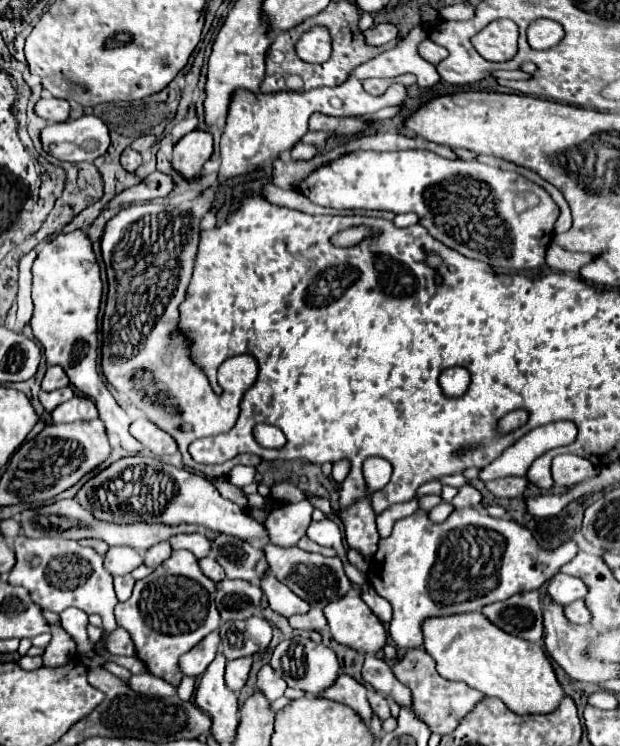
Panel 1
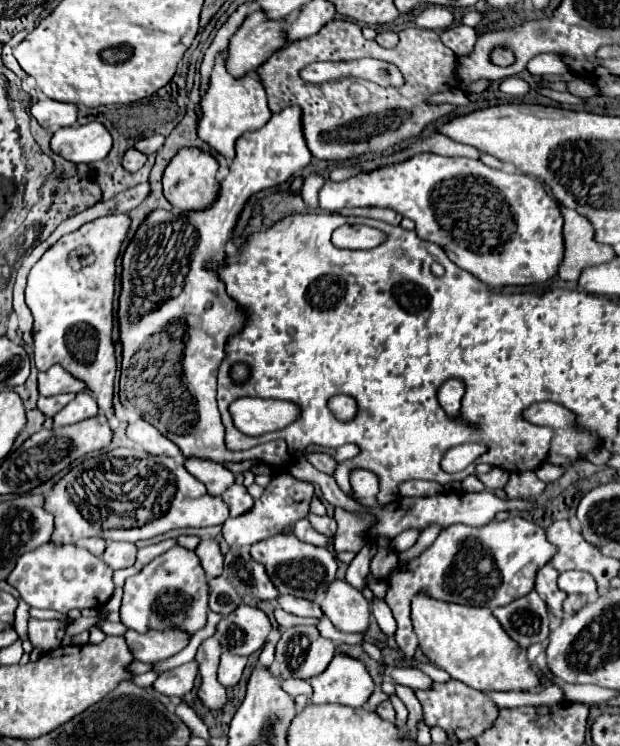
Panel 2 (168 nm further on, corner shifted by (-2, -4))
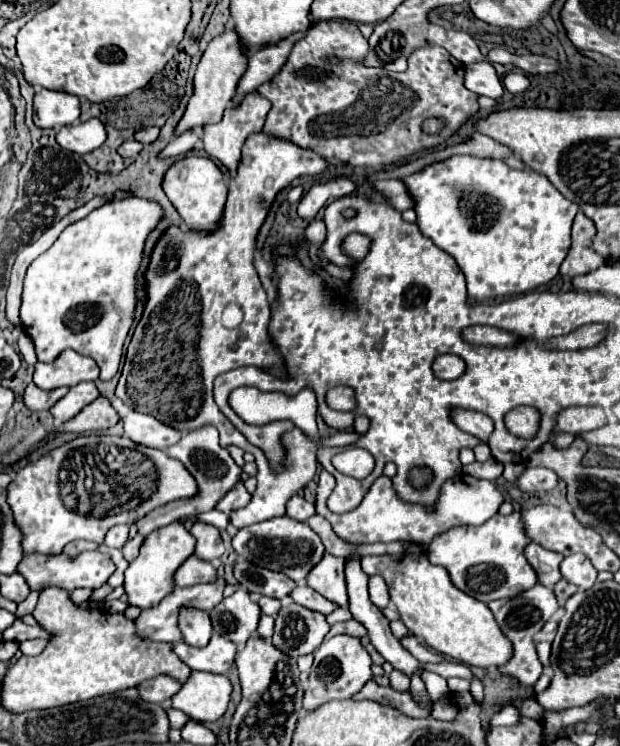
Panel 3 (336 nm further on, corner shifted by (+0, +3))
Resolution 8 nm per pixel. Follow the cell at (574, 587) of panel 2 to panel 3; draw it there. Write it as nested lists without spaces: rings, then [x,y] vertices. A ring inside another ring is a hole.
[[[584,554],[566,556],[560,564],[560,572],[570,584],[576,584],[584,590],[592,588],[596,582],[596,568],[590,564],[590,560]]]

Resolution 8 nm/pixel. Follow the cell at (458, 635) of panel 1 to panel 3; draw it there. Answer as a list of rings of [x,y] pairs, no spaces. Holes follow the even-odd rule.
[[[424,552],[406,554],[400,562],[394,562],[388,554],[362,556],[362,568],[368,576],[384,576],[390,588],[390,600],[396,604],[404,626],[438,654],[476,668],[500,668],[514,654],[510,640],[498,628],[490,608],[458,590],[450,582],[448,572],[430,564]]]

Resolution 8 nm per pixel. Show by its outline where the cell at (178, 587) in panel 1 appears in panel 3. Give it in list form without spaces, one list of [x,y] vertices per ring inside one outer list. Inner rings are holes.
[[[180,522],[168,524],[148,534],[140,548],[140,556],[134,562],[130,562],[130,566],[124,572],[126,576],[124,590],[128,596],[128,604],[138,606],[140,610],[158,606],[158,602],[166,598],[176,586],[174,570],[178,570],[182,560],[186,560],[186,556],[192,556],[192,554],[194,554],[194,536]]]

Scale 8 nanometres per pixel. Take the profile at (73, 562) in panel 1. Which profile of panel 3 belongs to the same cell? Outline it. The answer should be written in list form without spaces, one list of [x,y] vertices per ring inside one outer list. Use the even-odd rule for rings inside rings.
[[[38,552],[34,554],[26,554],[16,572],[24,576],[26,584],[30,586],[30,590],[36,590],[36,592],[42,592],[46,588],[62,588],[62,590],[68,590],[68,592],[74,592],[76,588],[90,588],[90,590],[96,590],[100,588],[102,584],[106,584],[106,580],[112,576],[112,572],[116,570],[114,562],[110,560],[110,554],[104,554],[104,552],[80,552],[78,556],[66,556],[66,554],[58,554],[58,556],[42,556]]]

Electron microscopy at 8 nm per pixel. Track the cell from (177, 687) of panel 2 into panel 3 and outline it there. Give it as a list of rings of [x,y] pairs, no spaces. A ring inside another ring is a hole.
[[[156,676],[138,686],[140,696],[146,702],[164,702],[164,700],[172,698],[180,688],[182,688],[182,684],[178,680],[174,680],[172,676]]]

